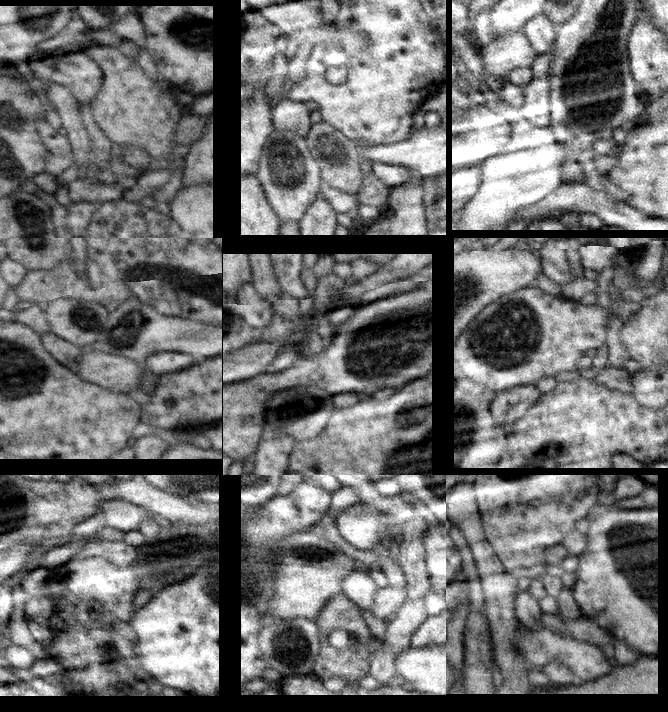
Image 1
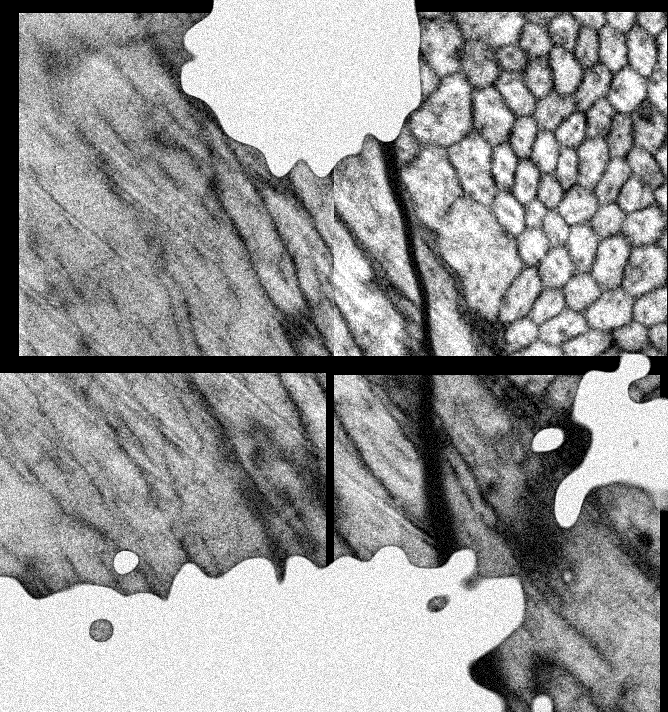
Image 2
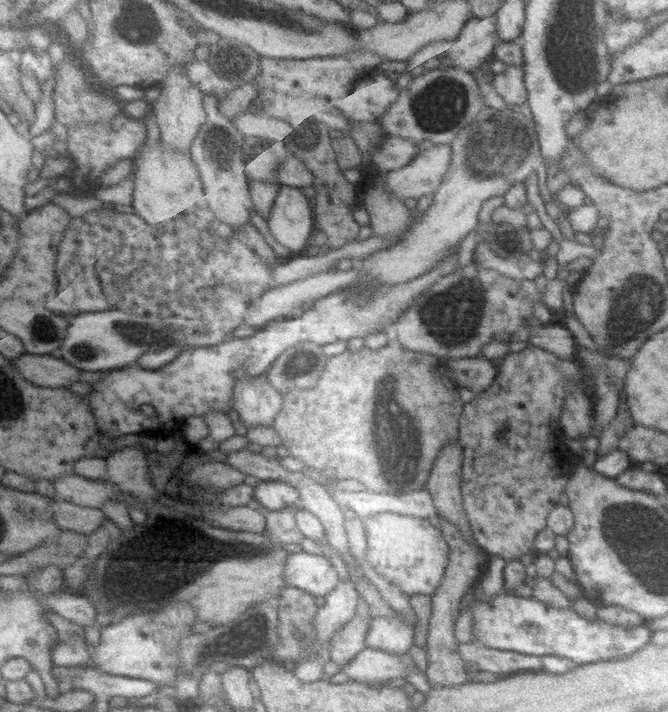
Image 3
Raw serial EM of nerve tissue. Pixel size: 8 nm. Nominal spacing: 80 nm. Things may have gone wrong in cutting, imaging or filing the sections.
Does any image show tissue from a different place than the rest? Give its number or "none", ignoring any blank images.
2

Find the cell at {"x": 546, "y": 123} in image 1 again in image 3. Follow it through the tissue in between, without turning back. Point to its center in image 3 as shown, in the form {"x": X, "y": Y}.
{"x": 510, "y": 85}

